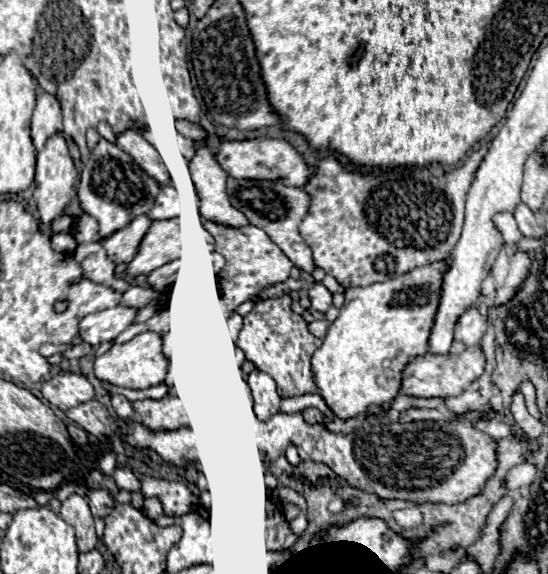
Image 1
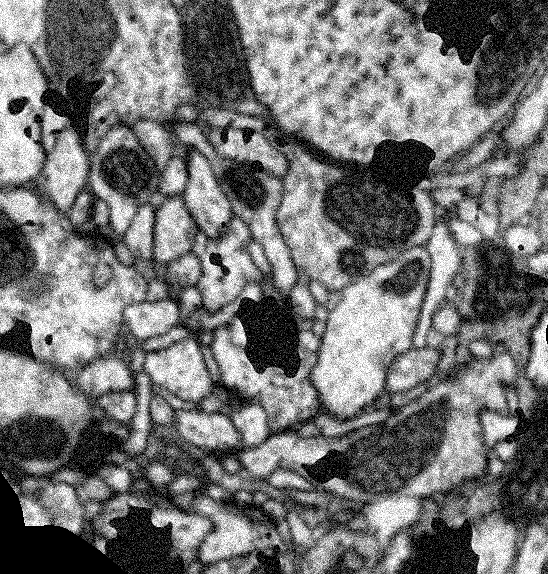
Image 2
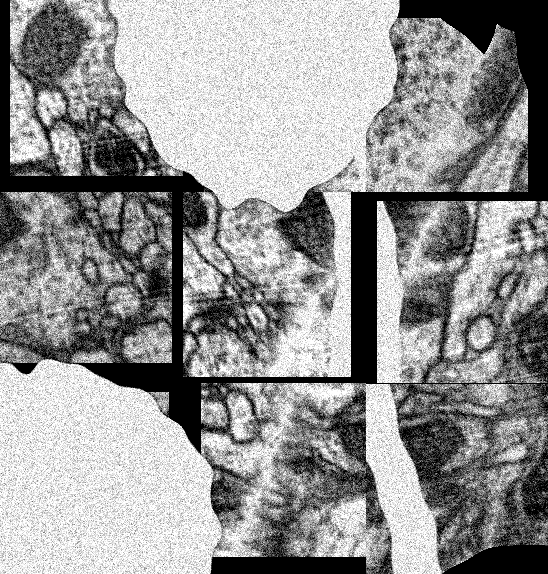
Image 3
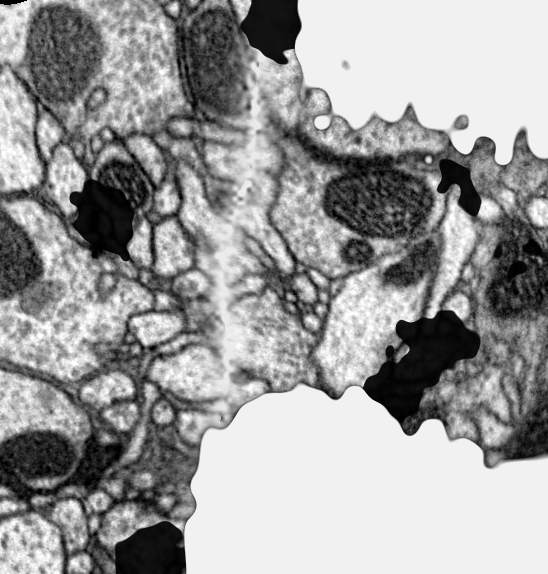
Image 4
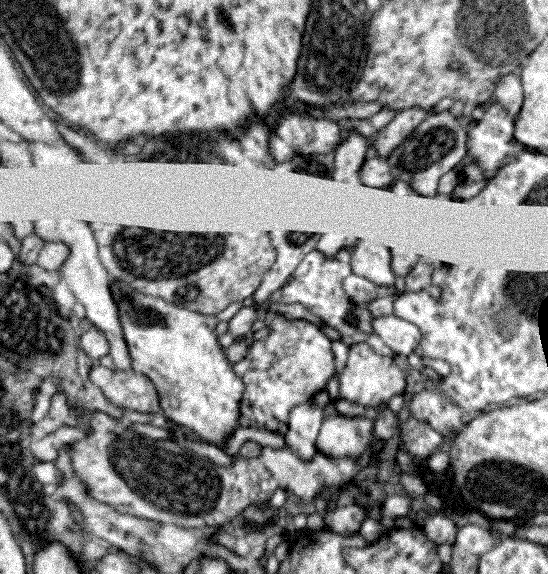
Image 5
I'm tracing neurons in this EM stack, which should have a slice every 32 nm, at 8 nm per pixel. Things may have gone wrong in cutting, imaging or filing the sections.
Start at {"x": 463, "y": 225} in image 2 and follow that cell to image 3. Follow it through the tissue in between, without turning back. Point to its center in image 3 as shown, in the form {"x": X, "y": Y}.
{"x": 530, "y": 233}

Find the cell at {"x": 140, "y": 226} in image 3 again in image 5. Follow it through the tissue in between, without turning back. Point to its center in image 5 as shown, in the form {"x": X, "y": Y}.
{"x": 371, "y": 262}

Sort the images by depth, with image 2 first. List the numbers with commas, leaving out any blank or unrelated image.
2, 4, 5, 1, 3

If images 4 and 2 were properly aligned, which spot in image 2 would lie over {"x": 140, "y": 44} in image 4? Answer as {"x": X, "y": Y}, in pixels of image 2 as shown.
{"x": 148, "y": 31}

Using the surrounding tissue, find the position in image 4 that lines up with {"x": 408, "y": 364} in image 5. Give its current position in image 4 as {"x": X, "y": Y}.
{"x": 142, "y": 354}

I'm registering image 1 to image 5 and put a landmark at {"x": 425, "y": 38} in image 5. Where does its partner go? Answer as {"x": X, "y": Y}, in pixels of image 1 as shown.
{"x": 120, "y": 54}

